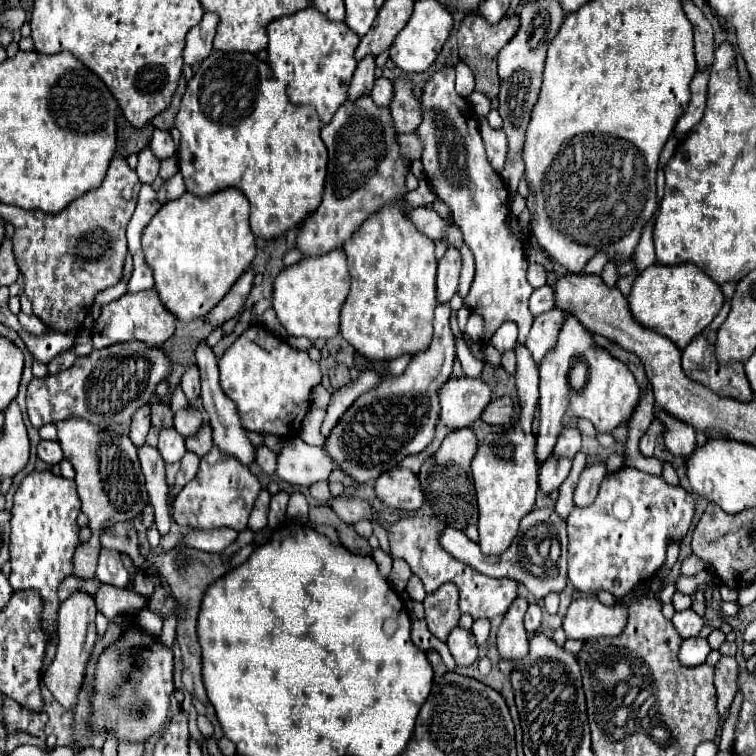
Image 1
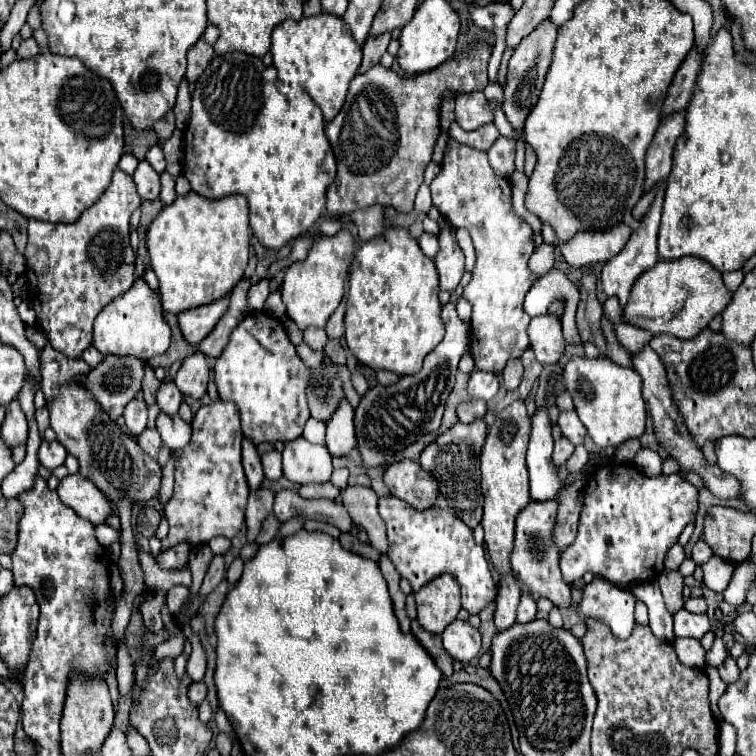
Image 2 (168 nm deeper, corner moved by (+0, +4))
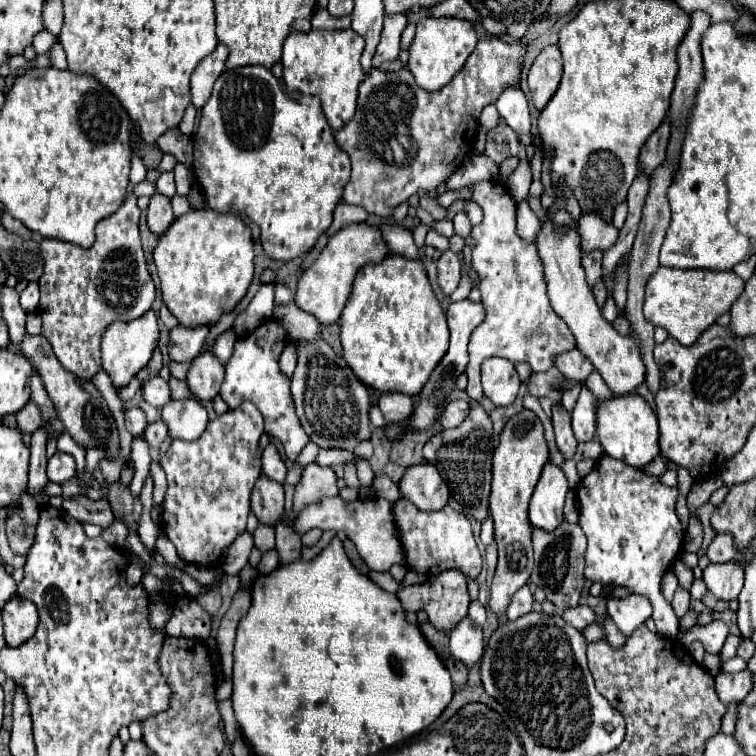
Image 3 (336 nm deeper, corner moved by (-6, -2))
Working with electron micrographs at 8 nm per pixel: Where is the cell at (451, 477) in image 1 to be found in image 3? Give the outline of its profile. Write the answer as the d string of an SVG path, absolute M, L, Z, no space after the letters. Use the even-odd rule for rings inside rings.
M473 404L467 420L451 430L443 430L435 434L425 446L423 456L429 464L433 464L443 480L447 482L451 496L463 506L463 512L477 522L489 518L489 482L491 482L491 456L493 456L493 426L487 412Z

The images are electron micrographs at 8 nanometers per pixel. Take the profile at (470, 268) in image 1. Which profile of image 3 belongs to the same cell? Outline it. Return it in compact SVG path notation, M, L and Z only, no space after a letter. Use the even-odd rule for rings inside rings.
M459 212L453 218L453 226L455 226L455 234L459 234L461 238L469 238L469 234L471 234L471 222L469 222L469 218L463 212Z

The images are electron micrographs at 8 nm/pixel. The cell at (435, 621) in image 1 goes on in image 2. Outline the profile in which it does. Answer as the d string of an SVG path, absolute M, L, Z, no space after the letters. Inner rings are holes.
M441 574L441 578L433 578L429 586L413 592L417 604L417 620L419 624L433 634L441 634L449 622L453 622L461 610L459 586L451 574Z

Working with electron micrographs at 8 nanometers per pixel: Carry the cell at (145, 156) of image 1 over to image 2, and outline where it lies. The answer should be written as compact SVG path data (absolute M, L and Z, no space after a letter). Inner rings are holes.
M143 160L137 166L137 172L133 174L133 180L137 184L137 192L143 200L157 200L159 192L161 192L161 182L159 182L159 174L155 174L155 170L151 170L151 166Z

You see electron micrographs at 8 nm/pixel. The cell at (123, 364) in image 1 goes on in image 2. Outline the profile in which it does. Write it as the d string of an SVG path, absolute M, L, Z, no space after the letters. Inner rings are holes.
M107 356L85 376L85 386L99 400L111 420L121 418L123 408L141 390L143 362L139 358Z

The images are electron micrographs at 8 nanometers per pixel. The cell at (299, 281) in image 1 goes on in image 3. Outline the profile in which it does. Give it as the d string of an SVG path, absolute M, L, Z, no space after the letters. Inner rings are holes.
M363 222L363 224L351 224L351 226L341 228L335 236L329 238L327 246L321 250L317 260L299 278L297 292L295 292L295 304L301 310L313 314L323 326L339 322L341 310L345 306L345 300L349 298L357 270L367 262L383 260L385 254L389 254L389 248L385 246L375 226L369 226Z

